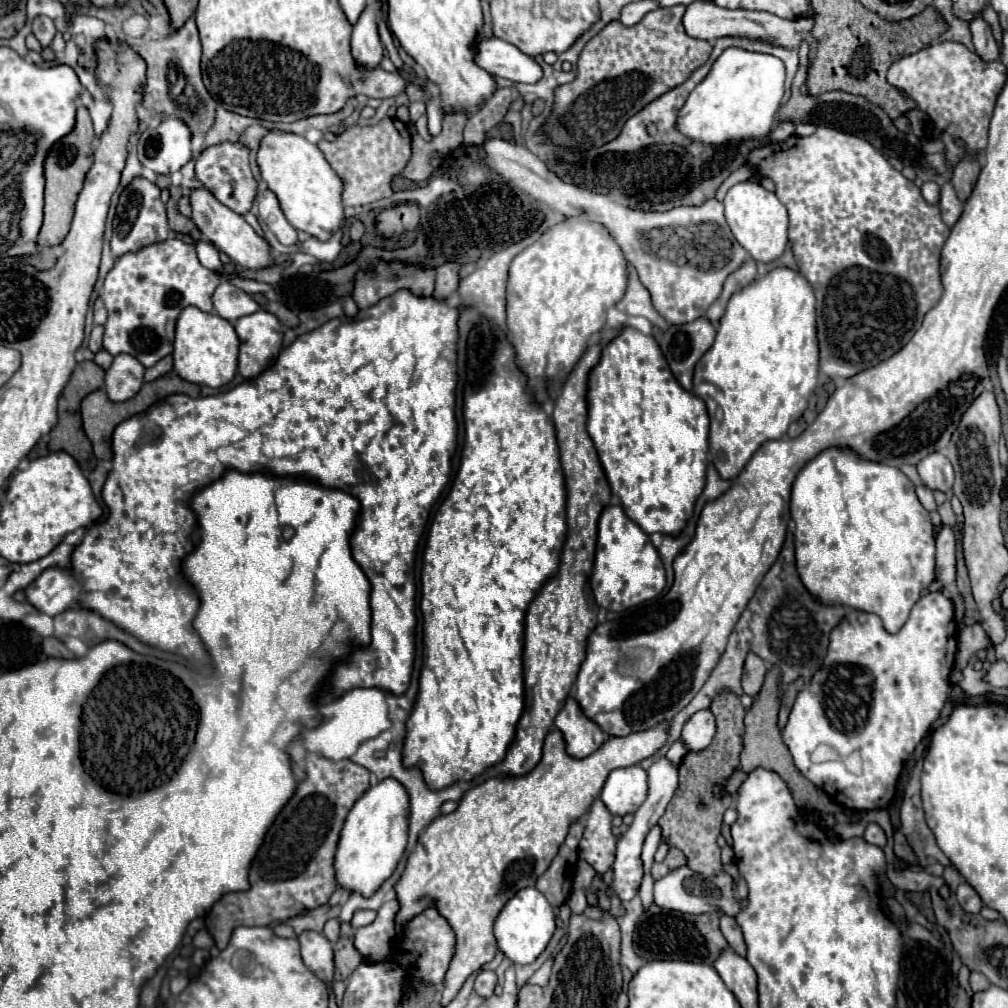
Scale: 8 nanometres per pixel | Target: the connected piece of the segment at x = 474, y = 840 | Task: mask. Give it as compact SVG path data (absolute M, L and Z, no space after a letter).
M669 721L659 723L653 729L631 733L627 737L609 737L603 745L591 753L589 757L575 759L567 753L565 737L559 729L549 731L543 745L543 759L537 766L521 777L511 775L495 775L481 785L475 785L467 791L459 803L459 807L443 817L437 817L421 835L407 859L407 867L401 879L395 885L397 899L401 903L401 911L397 913L397 931L401 933L405 923L429 907L429 899L435 901L439 913L449 921L457 935L457 947L449 971L445 975L445 989L441 1005L449 1003L453 995L461 989L465 979L479 971L485 963L489 963L497 953L497 941L493 935L493 921L503 909L503 905L521 889L533 887L537 879L549 869L553 857L557 855L559 847L563 845L569 827L577 823L597 799L607 775L617 767L631 767L641 763L647 757L653 757L669 737Z

